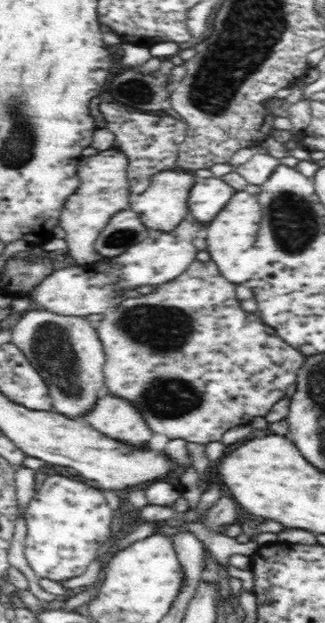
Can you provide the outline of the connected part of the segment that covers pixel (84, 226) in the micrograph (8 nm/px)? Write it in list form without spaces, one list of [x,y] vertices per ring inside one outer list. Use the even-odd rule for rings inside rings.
[[[113,148],[101,150],[96,155],[83,157],[77,169],[79,187],[75,195],[67,201],[65,211],[61,215],[61,227],[67,231],[68,253],[76,261],[77,265],[92,264],[103,257],[95,250],[95,241],[111,217],[119,211],[130,209],[129,178],[126,177],[126,155],[121,150]]]

